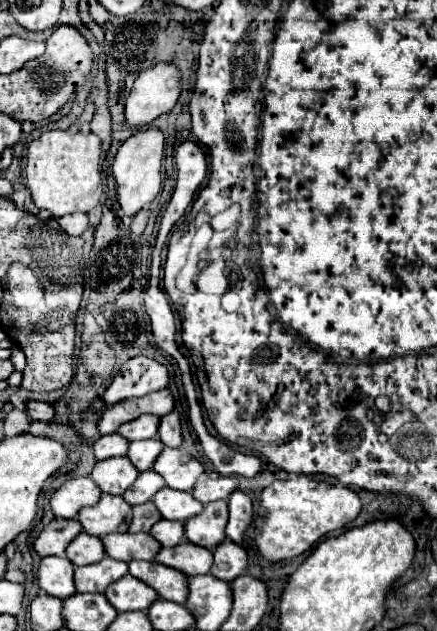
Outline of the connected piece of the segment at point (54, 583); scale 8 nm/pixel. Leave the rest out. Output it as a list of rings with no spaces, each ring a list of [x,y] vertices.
[[[43,557],[37,569],[37,583],[47,595],[67,599],[75,593],[73,571],[75,565],[67,557]]]

